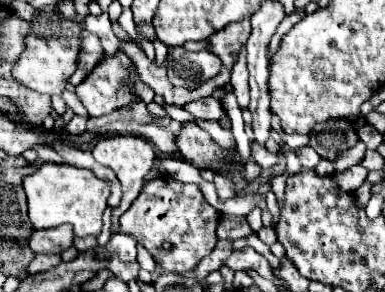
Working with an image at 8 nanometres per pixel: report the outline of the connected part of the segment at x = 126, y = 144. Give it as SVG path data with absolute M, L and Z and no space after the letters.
M111 135L111 137L103 137L95 143L93 147L93 157L105 165L105 167L111 167L117 175L117 179L121 181L123 185L123 197L121 197L121 203L119 207L112 210L111 216L111 231L116 232L119 229L119 218L127 209L129 205L137 199L139 191L141 191L141 185L143 185L143 179L145 175L151 171L153 163L155 163L155 149L153 145L143 139L143 137L135 137L135 135Z

